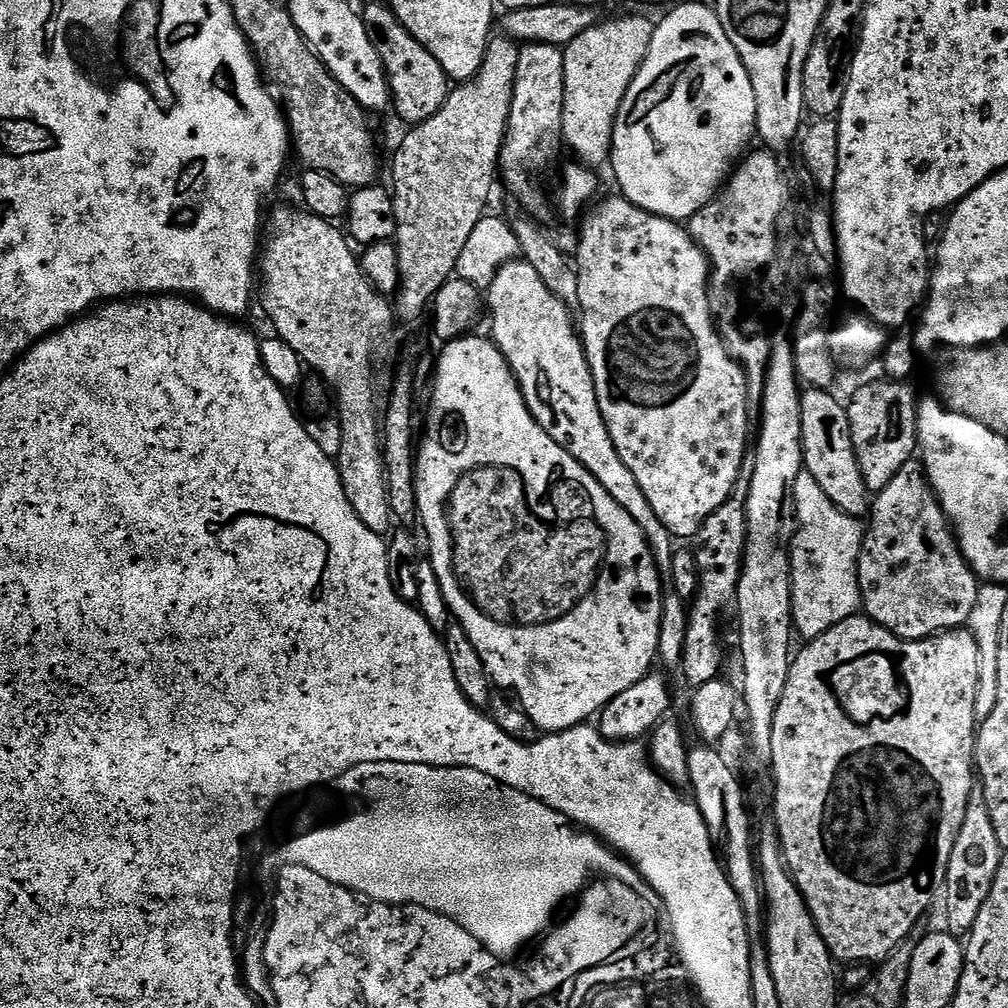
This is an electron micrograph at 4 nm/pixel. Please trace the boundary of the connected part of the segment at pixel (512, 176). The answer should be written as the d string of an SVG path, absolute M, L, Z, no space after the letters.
M529 40L519 45L517 73L514 74L513 102L510 106L507 137L500 154L502 180L520 199L525 213L543 217L544 192L536 185L532 168L540 168L547 158L547 148L558 144L564 114L564 48L547 40Z

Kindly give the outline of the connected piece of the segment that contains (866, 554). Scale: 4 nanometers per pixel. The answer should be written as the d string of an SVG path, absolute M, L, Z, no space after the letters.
M909 462L904 464L892 481L886 485L881 492L875 493L874 499L870 504L870 517L872 521L866 524L864 533L864 544L860 547L860 594L862 597L862 608L868 619L876 624L881 624L886 630L899 636L901 640L927 640L929 636L935 636L942 632L960 630L965 627L970 618L970 612L977 601L979 588L982 585L975 572L968 565L968 559L960 553L960 542L950 523L950 517L944 510L944 505L938 499L933 486L926 479L926 472L919 463Z

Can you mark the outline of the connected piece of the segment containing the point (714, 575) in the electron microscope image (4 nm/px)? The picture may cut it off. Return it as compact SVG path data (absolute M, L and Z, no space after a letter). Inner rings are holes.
M745 462L740 467L740 477L736 479L736 489L730 499L697 530L694 537L696 566L700 574L700 587L691 601L688 612L688 633L684 636L684 664L696 675L697 685L717 679L720 668L720 632L716 629L716 619L724 607L736 598L736 587L740 572L744 569L744 547L748 537L748 519L744 501L748 498L748 487L752 477L752 465ZM740 528L740 529L736 529Z

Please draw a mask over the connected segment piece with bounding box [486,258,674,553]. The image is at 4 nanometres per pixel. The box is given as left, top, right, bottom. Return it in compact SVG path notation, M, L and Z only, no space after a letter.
M519 258L502 265L497 270L492 284L486 289L486 312L488 316L492 315L490 339L498 346L510 370L516 375L526 406L538 422L538 426L542 426L542 430L546 430L546 434L550 434L550 438L554 438L558 446L567 448L577 463L584 468L585 473L593 476L602 486L602 490L606 490L606 494L610 494L610 498L614 498L614 502L618 502L618 506L622 506L622 510L626 510L626 514L630 514L634 522L638 522L638 526L642 526L649 544L657 553L668 551L671 553L674 538L668 533L666 526L662 526L658 514L654 514L634 474L626 470L626 462L618 458L618 450L610 438L610 430L606 430L606 422L600 413L598 398L594 390L592 371L584 353L577 321L570 309L550 292L546 283L542 282L541 275L525 259Z

